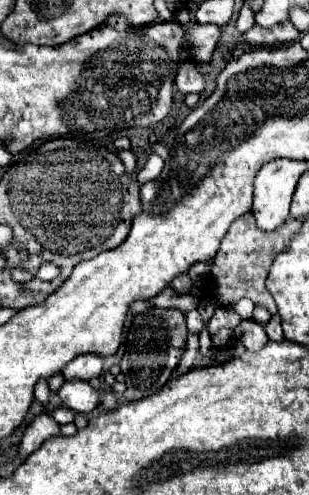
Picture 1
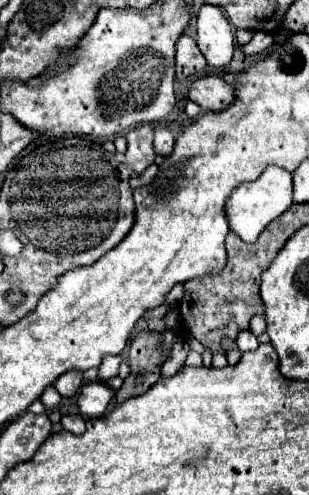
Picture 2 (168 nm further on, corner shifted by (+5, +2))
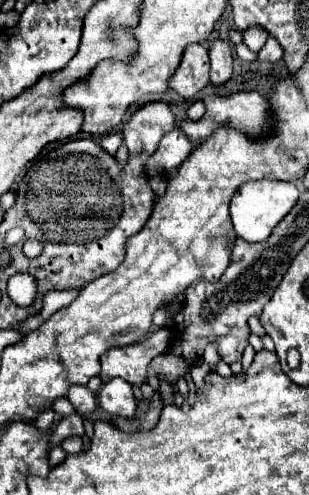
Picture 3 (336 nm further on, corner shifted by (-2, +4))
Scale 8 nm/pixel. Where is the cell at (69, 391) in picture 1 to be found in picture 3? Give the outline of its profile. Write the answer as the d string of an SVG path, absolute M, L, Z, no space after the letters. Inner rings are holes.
M112 378L110 382L102 384L96 400L100 408L114 416L132 418L136 412L136 398L132 394L132 386L120 378Z

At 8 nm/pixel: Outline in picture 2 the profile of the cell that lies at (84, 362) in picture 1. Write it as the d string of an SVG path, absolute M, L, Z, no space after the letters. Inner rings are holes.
M65 372L57 382L55 382L55 388L57 392L63 396L63 398L73 398L77 394L77 390L81 388L81 372Z

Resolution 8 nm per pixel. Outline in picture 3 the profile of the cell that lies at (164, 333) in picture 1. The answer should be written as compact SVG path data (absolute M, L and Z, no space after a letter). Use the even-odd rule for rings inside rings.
M154 392L152 398L138 400L138 410L134 418L118 418L114 426L118 426L124 432L140 432L140 430L150 430L154 428L158 416L162 410L162 396L160 392Z

